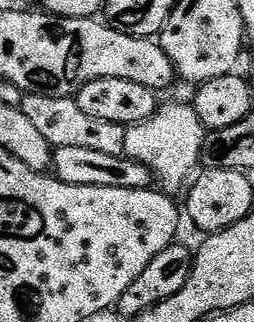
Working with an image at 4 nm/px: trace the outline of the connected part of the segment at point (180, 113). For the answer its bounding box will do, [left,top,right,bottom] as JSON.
[125,103,207,174]

